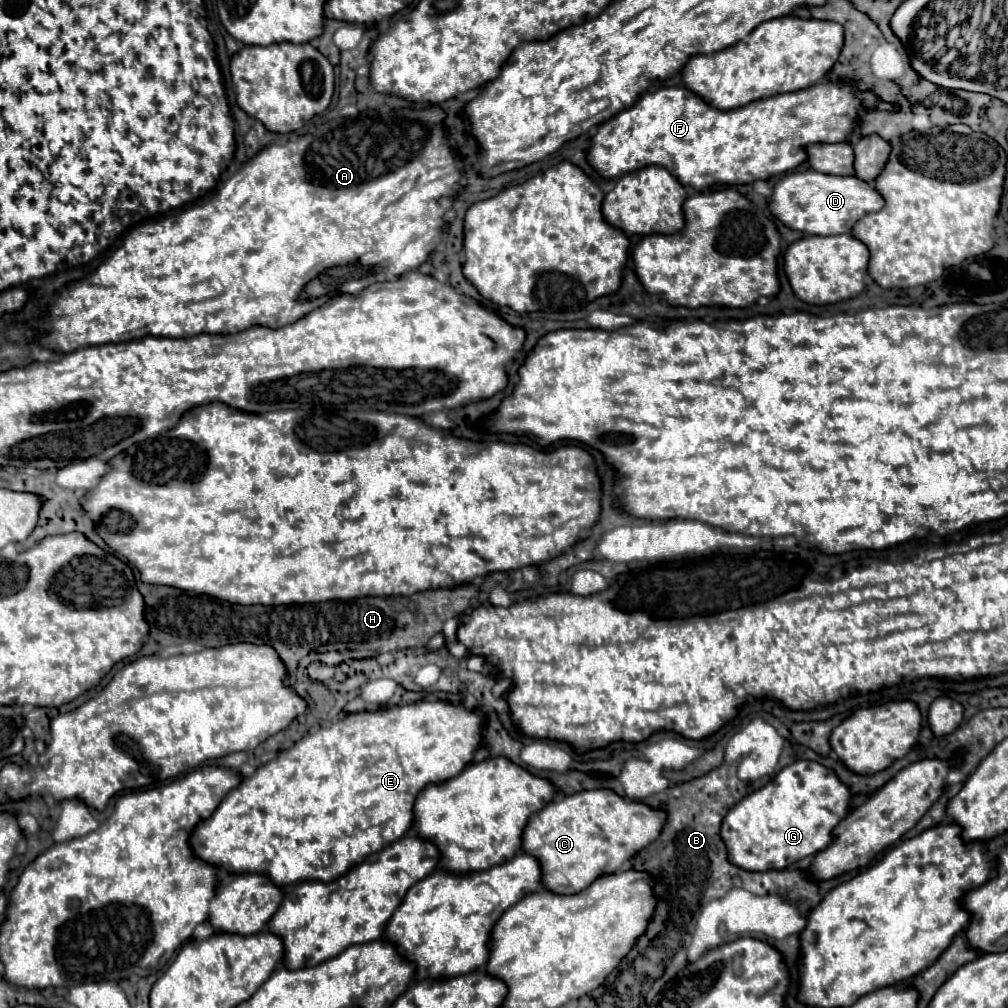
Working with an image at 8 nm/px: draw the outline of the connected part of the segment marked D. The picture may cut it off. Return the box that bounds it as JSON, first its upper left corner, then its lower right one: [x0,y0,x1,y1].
[769,169,885,235]

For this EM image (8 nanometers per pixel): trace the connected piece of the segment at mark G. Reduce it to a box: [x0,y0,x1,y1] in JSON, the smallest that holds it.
[721,761,849,871]

